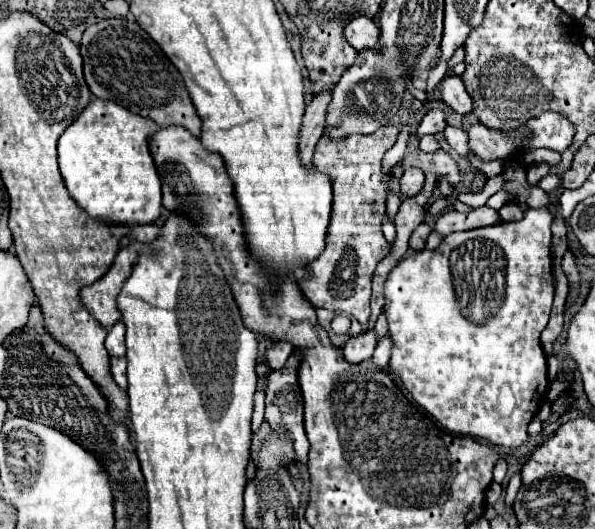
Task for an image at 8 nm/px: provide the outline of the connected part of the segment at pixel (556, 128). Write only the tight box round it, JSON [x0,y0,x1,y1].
[516,111,576,153]

